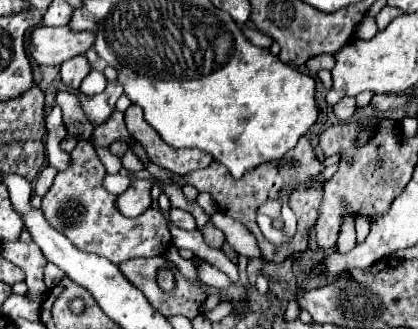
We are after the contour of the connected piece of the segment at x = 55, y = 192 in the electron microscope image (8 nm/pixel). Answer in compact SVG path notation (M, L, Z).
M79 141L71 151L71 165L57 173L51 189L43 197L41 211L49 225L63 233L77 249L87 253L97 253L107 257L115 265L135 259L135 257L155 257L163 255L171 245L171 233L167 229L167 219L159 209L147 209L139 217L123 217L115 209L115 195L101 187L105 167L97 157L95 147L89 141Z

